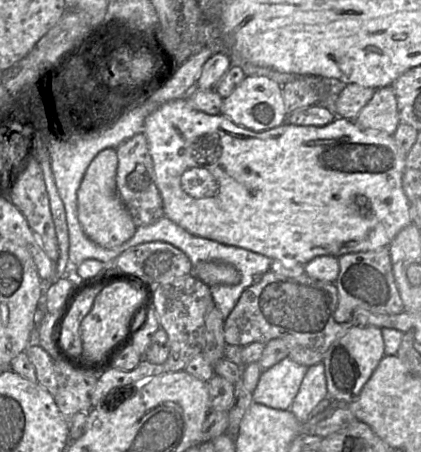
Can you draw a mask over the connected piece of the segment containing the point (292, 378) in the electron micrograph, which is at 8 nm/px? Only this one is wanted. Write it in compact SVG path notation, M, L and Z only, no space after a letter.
M288 357L262 371L253 392L253 402L273 409L290 410L307 371L307 366Z

